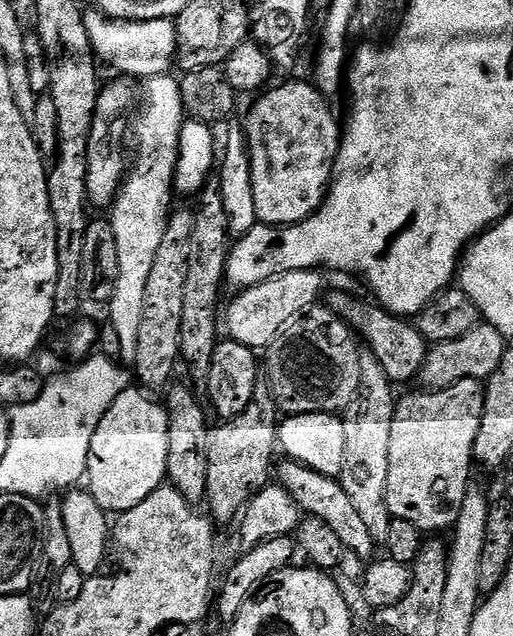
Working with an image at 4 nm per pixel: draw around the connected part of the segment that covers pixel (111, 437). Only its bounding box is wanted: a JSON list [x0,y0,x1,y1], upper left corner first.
[85,388,169,515]

